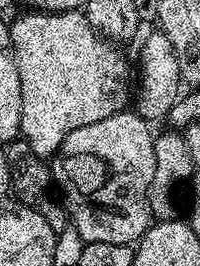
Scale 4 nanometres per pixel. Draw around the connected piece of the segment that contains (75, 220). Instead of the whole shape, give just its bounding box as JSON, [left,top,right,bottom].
[52,108,155,246]

